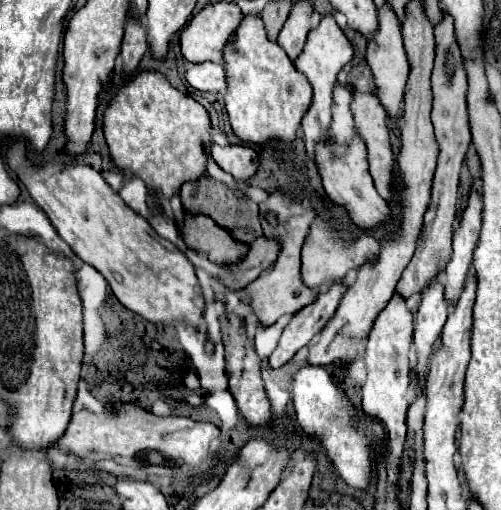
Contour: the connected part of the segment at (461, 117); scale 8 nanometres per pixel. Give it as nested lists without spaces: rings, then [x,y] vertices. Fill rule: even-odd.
[[[443,16],[443,20],[435,26],[435,68],[431,76],[433,86],[433,126],[435,126],[435,138],[439,144],[439,158],[437,158],[437,170],[433,178],[433,190],[431,190],[431,204],[427,208],[423,230],[417,242],[415,256],[407,264],[407,268],[401,274],[401,280],[397,284],[397,292],[405,298],[409,298],[415,292],[421,292],[427,282],[445,268],[449,256],[451,256],[451,232],[453,232],[453,220],[457,210],[457,196],[459,196],[459,176],[463,168],[463,160],[467,156],[467,148],[471,144],[471,132],[469,132],[469,118],[467,118],[467,74],[463,68],[463,58],[459,44],[455,40],[453,32],[453,20],[451,16]]]

